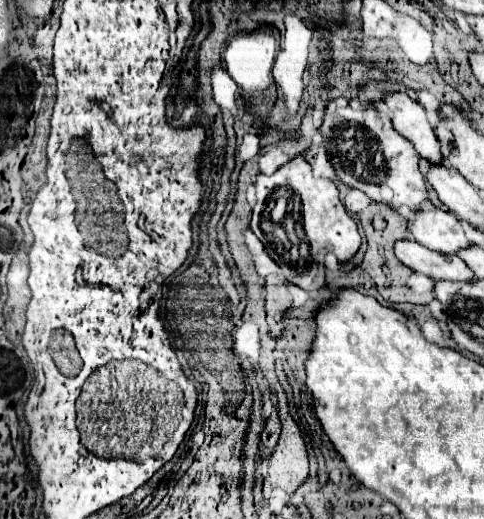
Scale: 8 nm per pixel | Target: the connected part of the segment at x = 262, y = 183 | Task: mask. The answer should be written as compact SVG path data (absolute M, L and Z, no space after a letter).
M298 155L294 157L290 163L282 165L276 173L266 175L266 173L258 173L256 177L256 203L260 203L260 211L256 211L256 215L262 213L262 207L266 209L268 205L264 203L264 199L300 199L300 215L302 215L302 227L308 239L308 249L310 249L310 261L314 261L314 269L292 269L290 265L282 265L282 273L288 275L288 279L292 283L296 283L298 287L306 289L306 291L318 291L320 287L326 285L324 279L324 257L328 253L334 253L340 261L348 261L354 257L354 253L360 247L360 233L358 227L354 223L352 217L348 217L344 205L338 199L338 189L330 179L322 179L316 177L312 173L310 163Z

